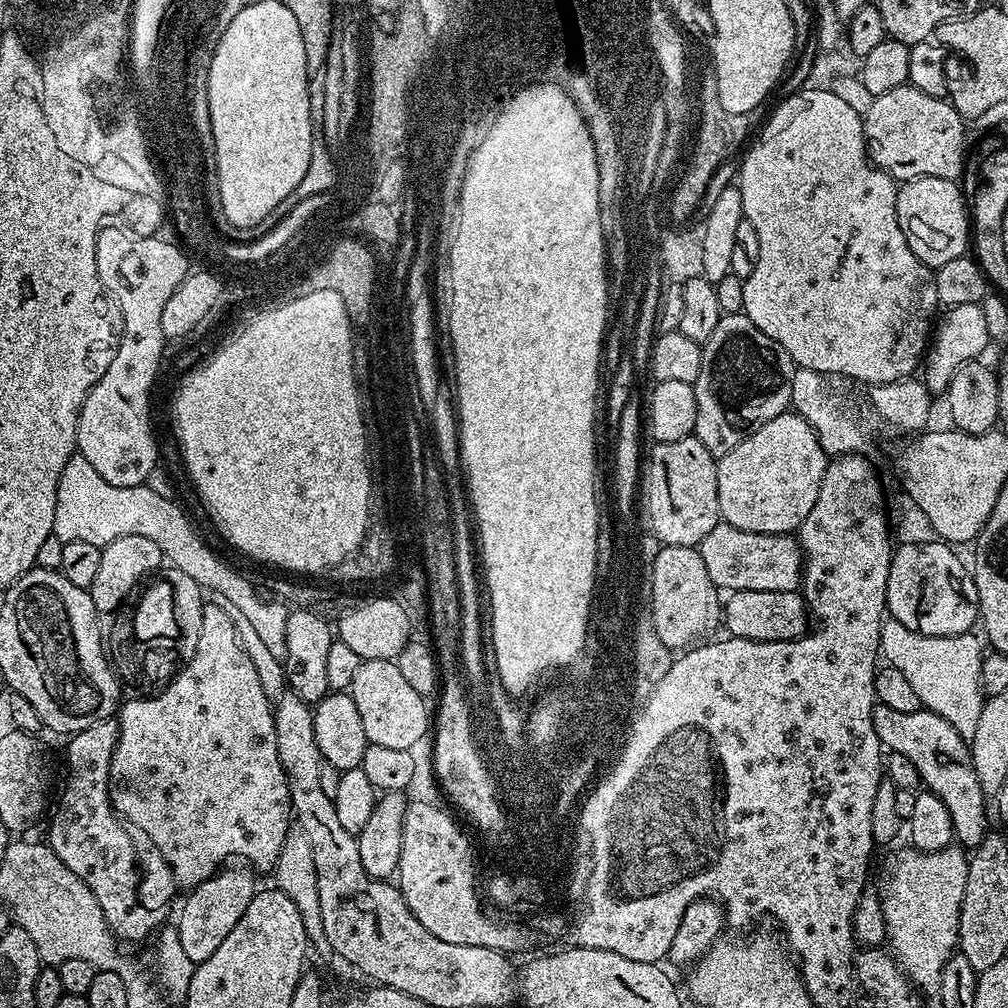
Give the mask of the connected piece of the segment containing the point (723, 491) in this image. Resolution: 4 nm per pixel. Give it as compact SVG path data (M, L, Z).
M789 410L770 418L766 426L738 442L730 454L719 457L716 473L721 521L754 534L795 533L818 502L818 486L822 486L829 459L804 416Z

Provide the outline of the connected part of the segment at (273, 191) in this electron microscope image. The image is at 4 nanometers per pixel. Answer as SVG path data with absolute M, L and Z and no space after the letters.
M255 5L248 12L238 14L236 25L229 28L225 44L220 44L220 53L215 62L210 62L209 68L209 108L210 122L213 123L214 146L217 148L218 186L220 187L221 208L227 223L234 226L258 226L266 214L278 206L287 196L292 194L294 186L302 182L306 170L310 166L310 122L314 119L314 93L308 89L310 77L306 74L309 53L300 49L300 36L294 26L292 16L284 12L284 7L275 5Z

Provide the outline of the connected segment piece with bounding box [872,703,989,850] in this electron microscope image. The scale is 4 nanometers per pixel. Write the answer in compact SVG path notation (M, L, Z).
M877 703L872 710L872 721L881 745L888 752L910 758L923 787L946 802L955 839L961 840L959 843L965 849L975 850L983 842L989 828L988 816L984 813L986 797L972 765L969 741L950 722L946 722L946 718L927 710L902 714L898 710L890 710L890 706Z

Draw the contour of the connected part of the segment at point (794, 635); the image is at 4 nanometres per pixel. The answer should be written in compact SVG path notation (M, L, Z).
M738 590L723 601L722 624L725 629L728 627L727 635L737 640L782 642L796 640L809 631L810 613L799 591Z

